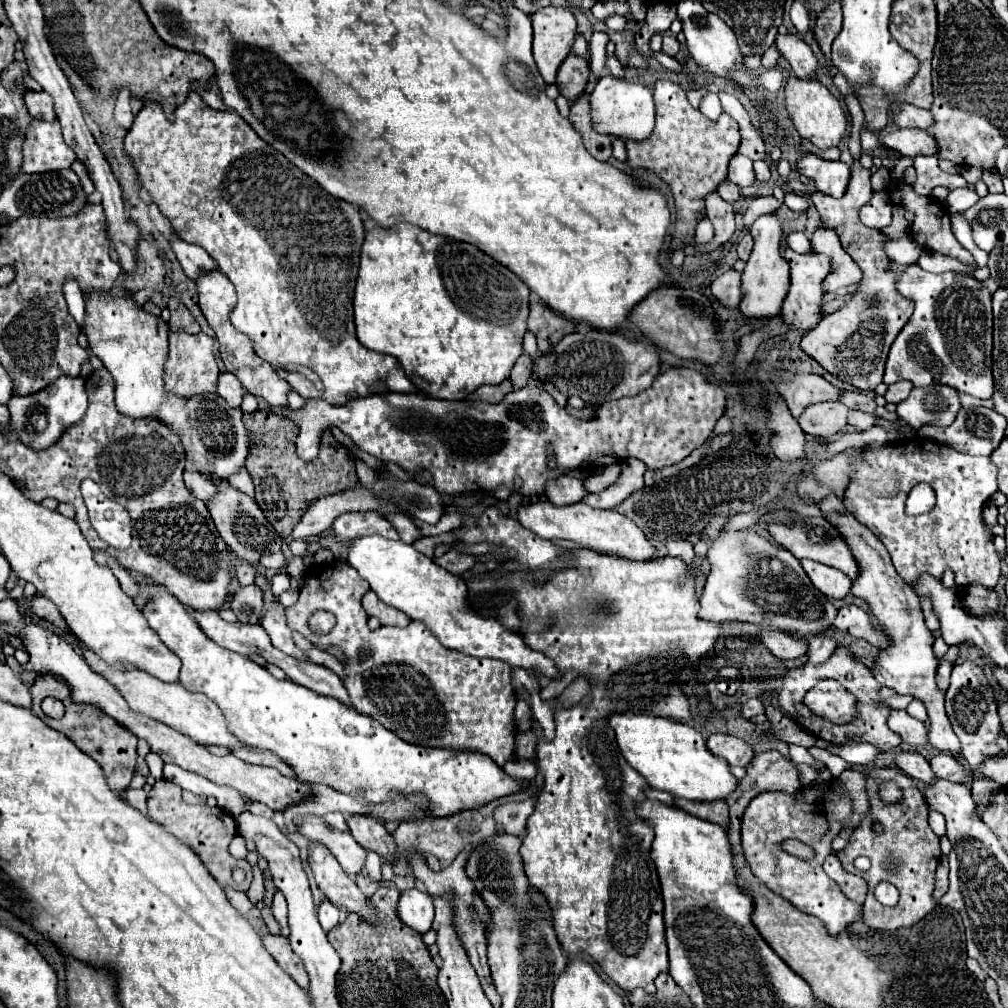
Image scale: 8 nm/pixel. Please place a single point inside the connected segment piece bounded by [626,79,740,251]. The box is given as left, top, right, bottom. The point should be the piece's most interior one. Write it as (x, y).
(690, 153)

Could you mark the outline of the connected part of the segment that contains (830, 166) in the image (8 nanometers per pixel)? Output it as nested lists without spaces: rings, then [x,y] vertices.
[[[804,155],[796,161],[800,175],[808,177],[814,187],[830,197],[842,197],[850,181],[850,165],[842,161],[824,161],[816,155]]]

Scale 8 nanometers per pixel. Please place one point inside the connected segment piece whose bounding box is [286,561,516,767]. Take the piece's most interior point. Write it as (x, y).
(428, 695)

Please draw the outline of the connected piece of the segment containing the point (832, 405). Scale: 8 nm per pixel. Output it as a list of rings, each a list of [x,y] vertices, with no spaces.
[[[824,401],[814,403],[804,409],[804,413],[798,417],[798,425],[804,433],[816,435],[816,437],[830,437],[846,427],[848,407],[840,401]]]

